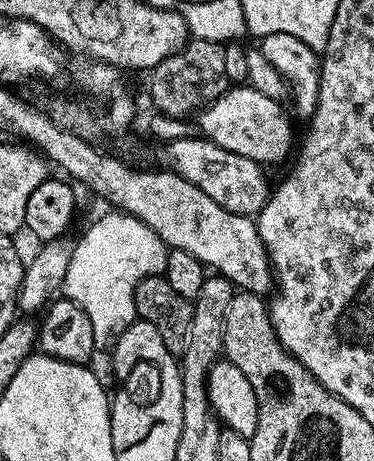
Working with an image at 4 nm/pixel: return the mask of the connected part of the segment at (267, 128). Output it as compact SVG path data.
M235 85L198 112L198 134L208 143L216 143L221 149L227 149L229 153L241 153L241 157L249 157L254 163L260 165L279 163L287 154L288 156L292 154L291 119L283 112L283 106L280 100L265 97L262 93L257 93L257 89L246 85Z

